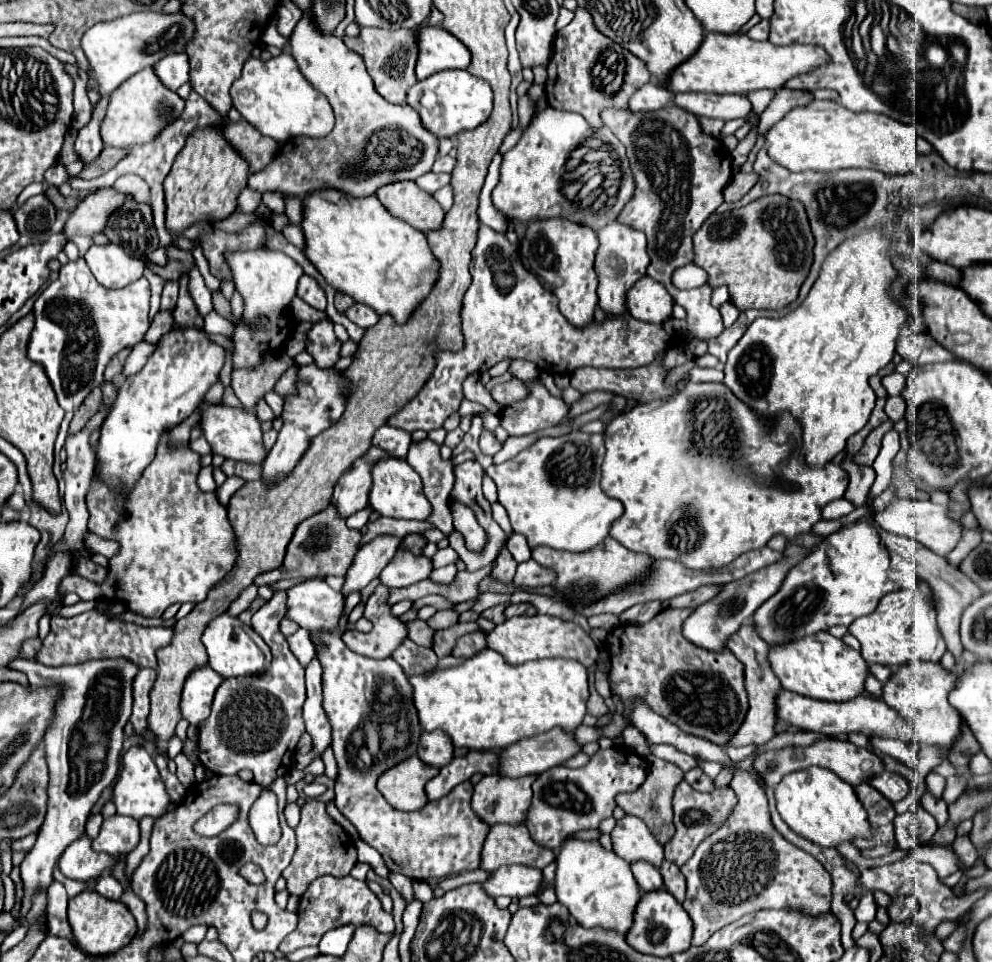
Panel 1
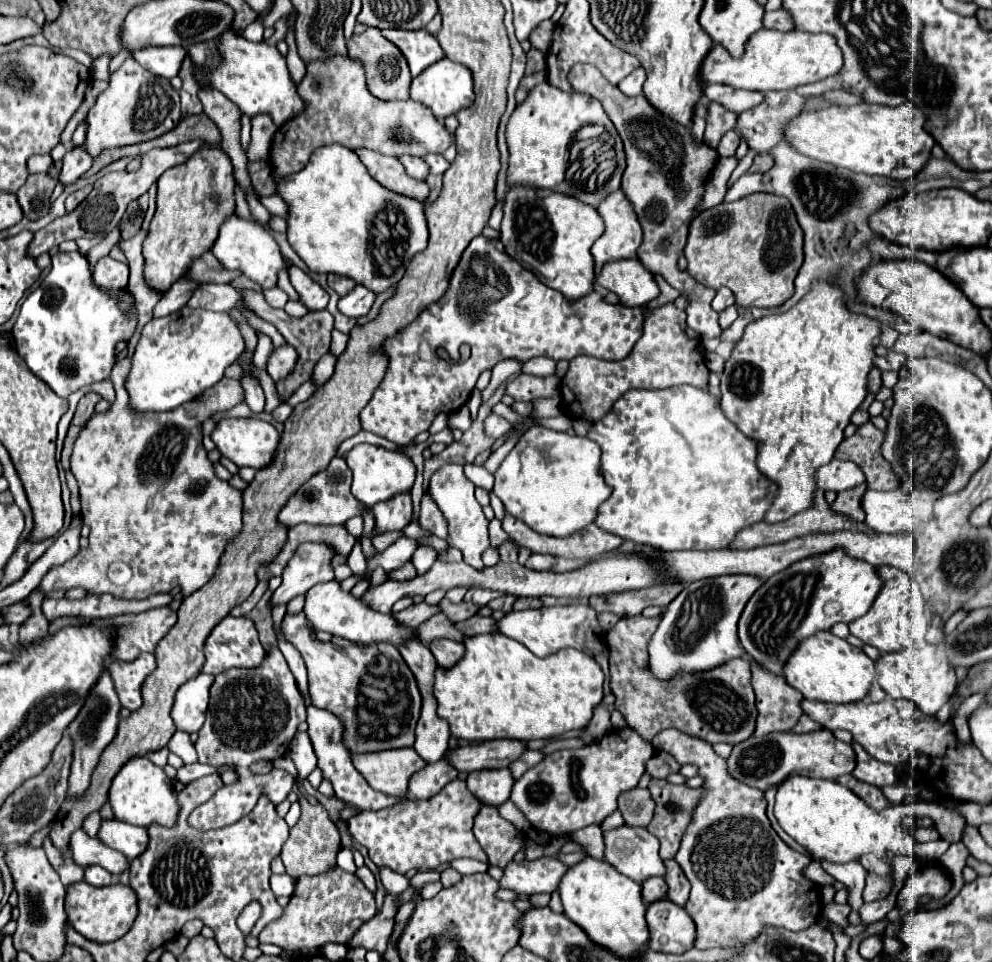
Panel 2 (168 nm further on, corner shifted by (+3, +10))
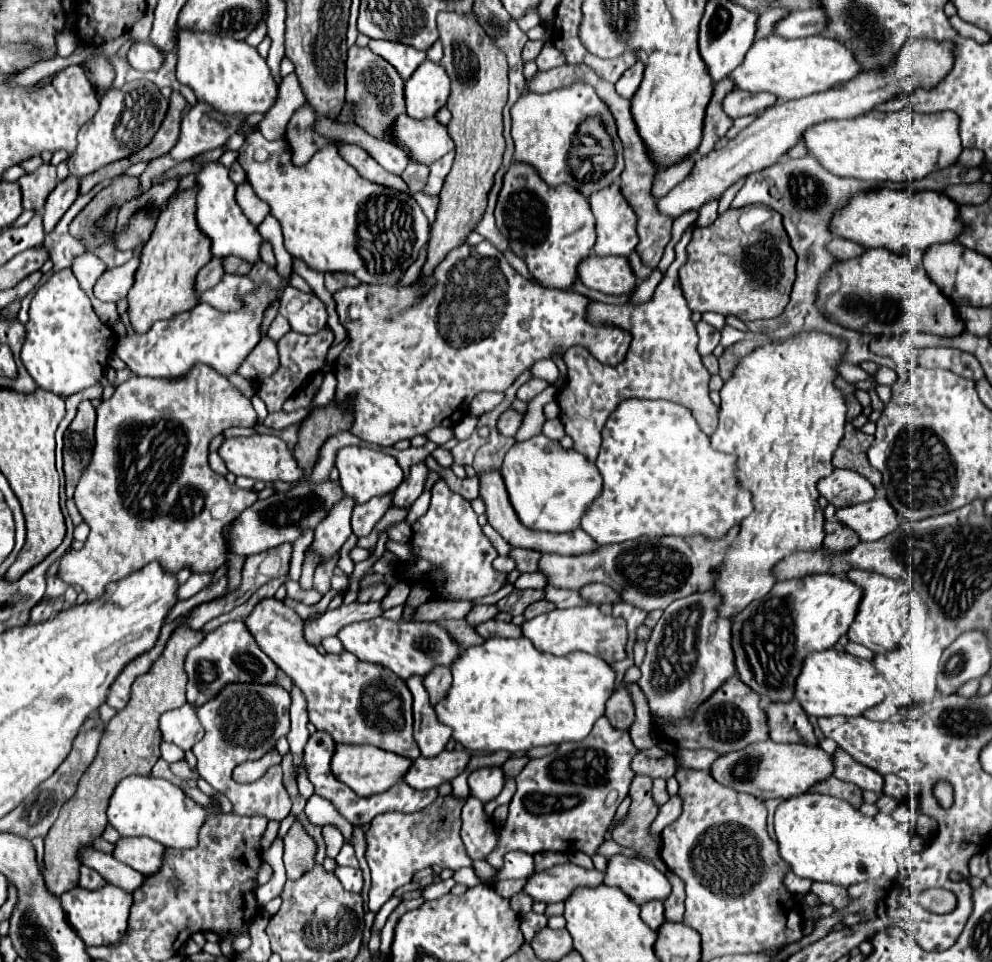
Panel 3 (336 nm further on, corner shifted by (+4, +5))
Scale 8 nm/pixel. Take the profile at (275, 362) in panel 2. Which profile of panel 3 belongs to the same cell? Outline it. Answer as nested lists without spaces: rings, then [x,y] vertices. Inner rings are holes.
[[[264,337],[256,345],[256,349],[246,357],[246,361],[236,369],[236,373],[258,383],[258,379],[270,377],[278,367],[280,367],[280,359],[278,359],[276,341],[270,337]]]

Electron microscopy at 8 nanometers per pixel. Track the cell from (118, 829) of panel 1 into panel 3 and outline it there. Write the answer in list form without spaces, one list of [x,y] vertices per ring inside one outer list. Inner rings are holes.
[[[122,837],[116,843],[114,857],[148,877],[150,873],[158,873],[162,867],[164,851],[166,847],[162,847],[158,841],[146,837]]]

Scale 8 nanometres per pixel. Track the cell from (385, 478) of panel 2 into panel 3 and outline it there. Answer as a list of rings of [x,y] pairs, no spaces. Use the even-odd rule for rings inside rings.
[[[350,445],[350,447],[338,449],[334,465],[340,473],[340,485],[342,485],[344,495],[354,497],[358,503],[366,503],[366,501],[370,501],[370,497],[378,497],[378,495],[386,495],[386,493],[394,491],[404,479],[402,469],[392,455],[386,455],[382,451],[368,449],[368,447]]]

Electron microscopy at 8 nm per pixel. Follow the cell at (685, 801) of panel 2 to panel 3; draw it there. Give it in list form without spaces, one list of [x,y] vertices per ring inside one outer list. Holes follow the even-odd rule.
[[[636,775],[630,785],[630,809],[622,823],[614,827],[612,839],[622,847],[632,847],[640,857],[660,857],[660,837],[650,837],[648,829],[658,807],[652,801],[652,783],[648,775]]]

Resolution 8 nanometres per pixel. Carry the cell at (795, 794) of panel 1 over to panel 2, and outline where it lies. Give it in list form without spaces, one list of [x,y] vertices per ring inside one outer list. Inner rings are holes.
[[[799,774],[789,776],[783,784],[777,786],[775,818],[791,838],[803,844],[819,860],[825,858],[843,864],[857,860],[861,854],[893,848],[887,842],[885,818],[863,804],[863,800],[859,800],[859,796],[855,796],[849,788],[839,786],[835,780]]]

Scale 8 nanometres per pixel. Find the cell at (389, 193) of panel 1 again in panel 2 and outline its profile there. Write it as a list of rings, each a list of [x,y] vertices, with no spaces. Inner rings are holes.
[[[357,150],[357,156],[361,158],[361,162],[367,166],[369,174],[381,186],[385,186],[401,196],[419,200],[419,202],[427,200],[427,196],[429,196],[427,182],[411,178],[405,172],[403,164],[399,164],[397,158],[389,158],[389,156],[383,156],[379,152],[373,152],[373,150]]]

